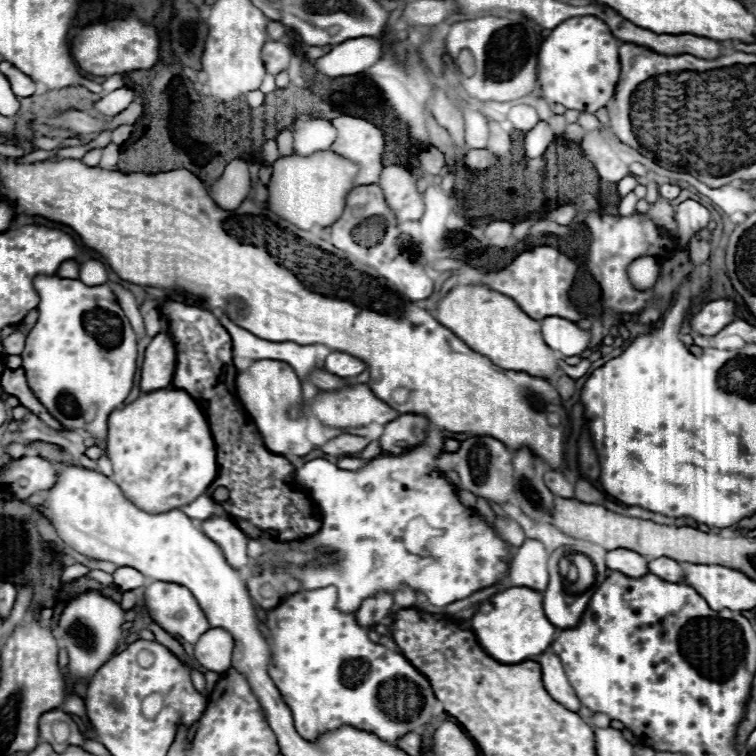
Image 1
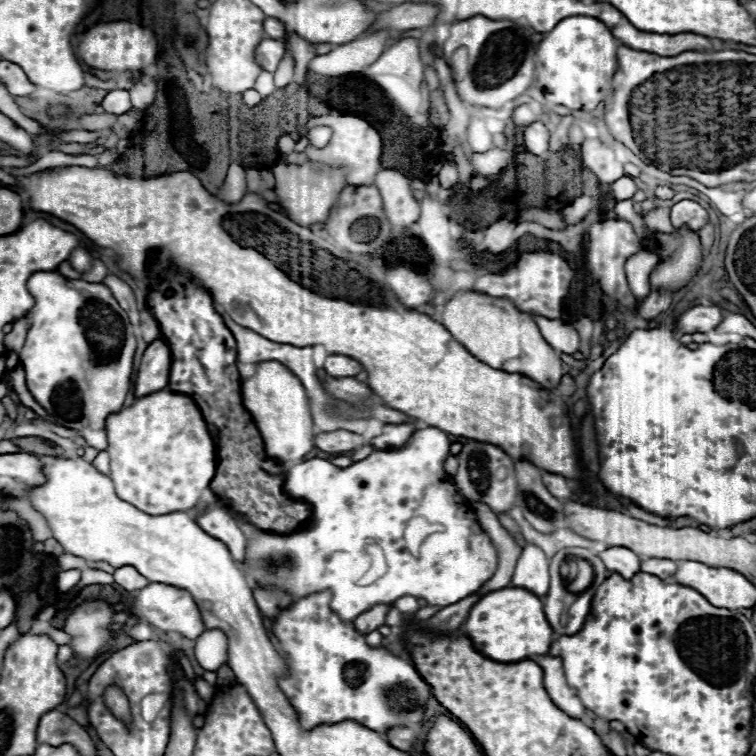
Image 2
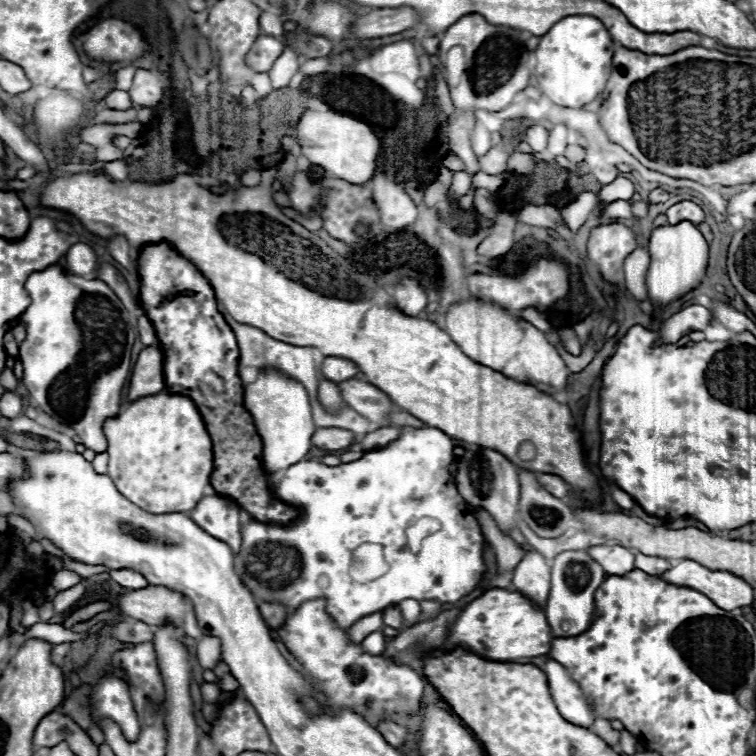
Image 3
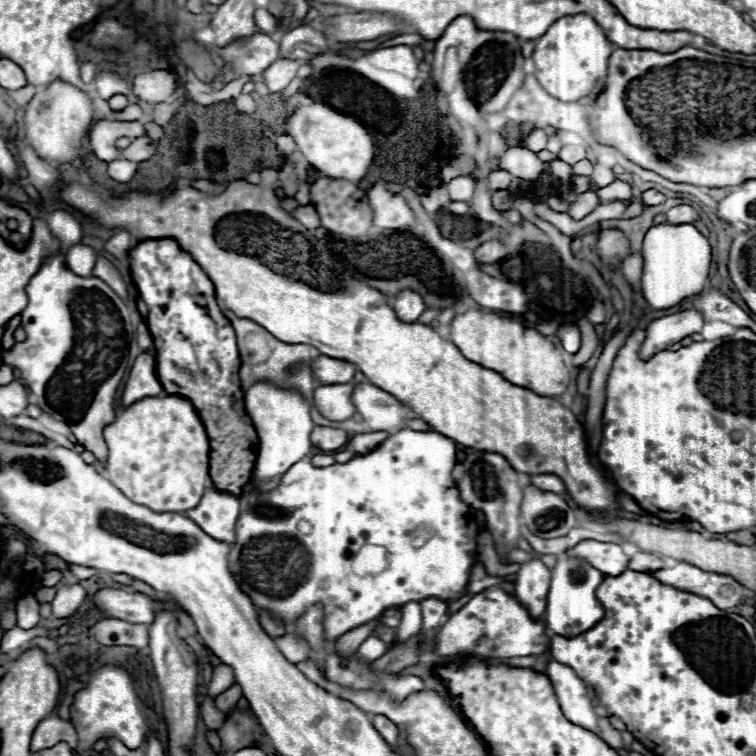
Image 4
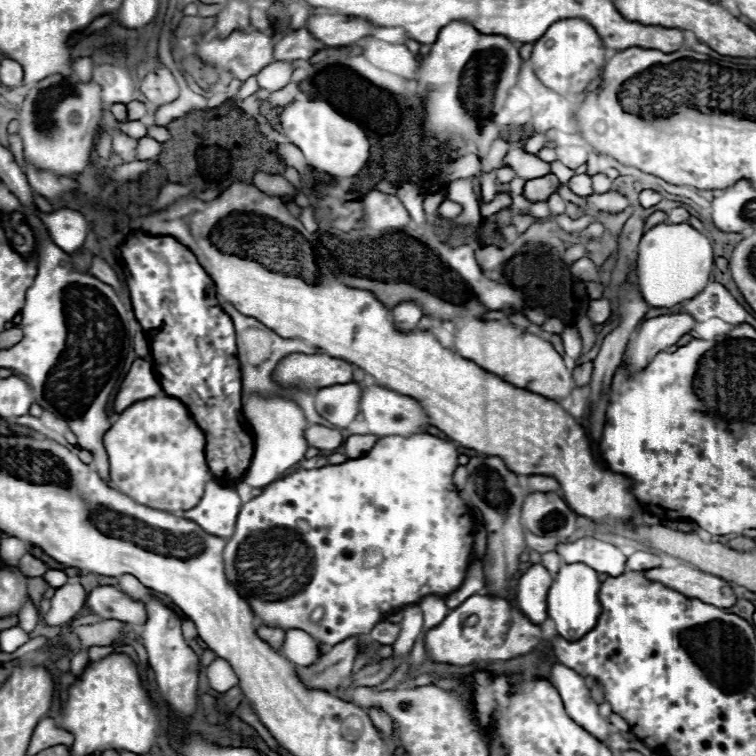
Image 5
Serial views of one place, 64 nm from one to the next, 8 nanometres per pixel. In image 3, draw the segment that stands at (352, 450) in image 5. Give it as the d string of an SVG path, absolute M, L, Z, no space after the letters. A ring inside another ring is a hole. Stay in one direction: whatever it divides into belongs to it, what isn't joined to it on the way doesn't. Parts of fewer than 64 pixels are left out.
M386 426L386 428L380 428L380 430L376 430L376 432L368 434L368 436L364 436L364 438L360 440L360 444L362 444L364 450L384 448L384 446L388 446L390 442L396 442L396 440L402 436L402 432L404 432L404 428Z

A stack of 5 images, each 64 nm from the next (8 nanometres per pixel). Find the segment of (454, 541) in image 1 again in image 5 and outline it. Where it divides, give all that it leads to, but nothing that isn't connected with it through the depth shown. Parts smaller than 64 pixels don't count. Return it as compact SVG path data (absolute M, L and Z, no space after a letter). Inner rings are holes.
M410 434L410 436L380 438L378 444L370 452L366 452L364 456L360 456L356 460L348 460L344 464L312 468L312 470L294 468L282 480L266 486L264 492L260 496L256 496L252 502L242 506L238 520L236 520L234 536L226 544L226 554L224 554L226 578L248 600L248 604L252 606L260 624L268 624L268 626L282 628L282 630L298 628L298 630L308 632L312 638L316 638L318 642L328 644L328 646L334 646L334 644L346 640L346 636L368 634L380 622L380 618L390 610L420 602L422 598L432 596L432 594L448 596L462 586L462 582L466 578L466 570L470 566L470 554L472 554L472 546L474 546L474 530L466 532L466 520L470 520L468 506L462 502L462 498L452 482L452 474L454 474L456 466L458 466L458 448L454 442L432 436L432 434ZM370 548L378 548L384 556L384 562L378 568L364 568L360 564L356 566L356 554L364 554ZM316 608L324 608L324 616L318 624L312 624L310 612Z

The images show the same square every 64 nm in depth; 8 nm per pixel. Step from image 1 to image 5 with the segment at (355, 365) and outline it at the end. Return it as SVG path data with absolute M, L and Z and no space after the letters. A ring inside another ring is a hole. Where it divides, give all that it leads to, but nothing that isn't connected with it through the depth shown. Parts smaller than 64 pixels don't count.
M326 354L286 356L274 370L274 380L282 386L304 384L312 390L352 382L352 364Z

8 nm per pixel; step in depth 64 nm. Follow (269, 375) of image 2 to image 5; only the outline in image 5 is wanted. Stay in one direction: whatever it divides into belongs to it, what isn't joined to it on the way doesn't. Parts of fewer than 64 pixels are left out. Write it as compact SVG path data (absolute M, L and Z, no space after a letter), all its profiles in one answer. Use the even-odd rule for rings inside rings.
M250 394L246 398L242 410L244 410L248 424L254 428L254 436L256 436L254 458L252 458L252 464L246 472L246 476L242 478L242 482L250 484L254 488L260 488L260 486L274 482L286 470L290 470L294 464L304 460L304 454L308 450L308 442L304 436L304 432L308 428L308 420L306 420L302 408L294 400L280 398L280 396Z

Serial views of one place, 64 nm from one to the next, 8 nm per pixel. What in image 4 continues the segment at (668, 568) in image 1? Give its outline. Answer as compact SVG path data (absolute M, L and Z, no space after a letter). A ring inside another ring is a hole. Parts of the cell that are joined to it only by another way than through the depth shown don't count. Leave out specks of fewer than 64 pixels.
M636 552L630 560L630 570L638 570L638 572L656 572L656 570L662 570L666 568L664 566L664 560L654 556L654 554L648 554L648 552Z

